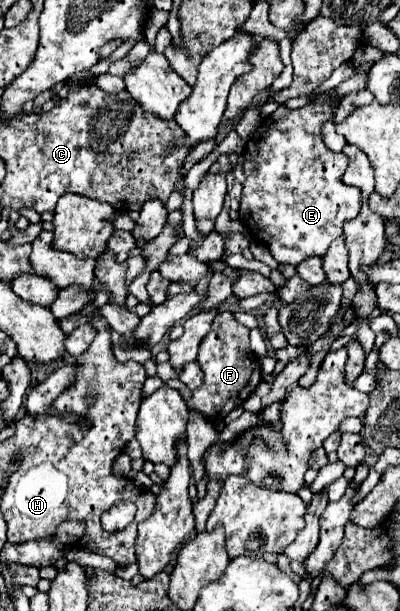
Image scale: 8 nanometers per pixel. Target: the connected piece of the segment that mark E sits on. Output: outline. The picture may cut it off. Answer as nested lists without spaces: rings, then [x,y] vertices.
[[[339,96],[326,102],[326,106],[314,106],[308,104],[298,110],[290,110],[286,106],[280,106],[274,114],[264,118],[256,132],[248,138],[248,144],[244,148],[244,174],[246,182],[242,184],[242,202],[240,202],[240,222],[246,228],[246,234],[262,242],[272,258],[278,264],[300,264],[302,260],[310,256],[324,256],[330,248],[330,244],[342,234],[342,226],[346,220],[352,220],[358,216],[362,206],[362,192],[356,186],[348,186],[342,182],[342,174],[348,168],[348,156],[342,152],[336,154],[322,142],[322,122],[318,118],[324,118],[324,112],[332,113],[334,104]]]

